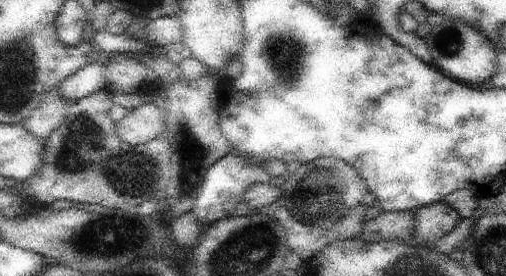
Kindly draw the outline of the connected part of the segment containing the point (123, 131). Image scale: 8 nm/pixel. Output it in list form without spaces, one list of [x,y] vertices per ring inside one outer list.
[[[147,103],[128,110],[117,126],[117,136],[131,146],[139,146],[161,136],[166,130],[166,115],[156,105]]]

